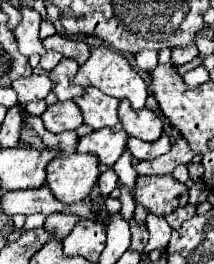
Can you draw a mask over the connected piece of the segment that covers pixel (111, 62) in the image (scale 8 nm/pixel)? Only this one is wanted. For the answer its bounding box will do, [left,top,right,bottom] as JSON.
[74,45,148,109]

